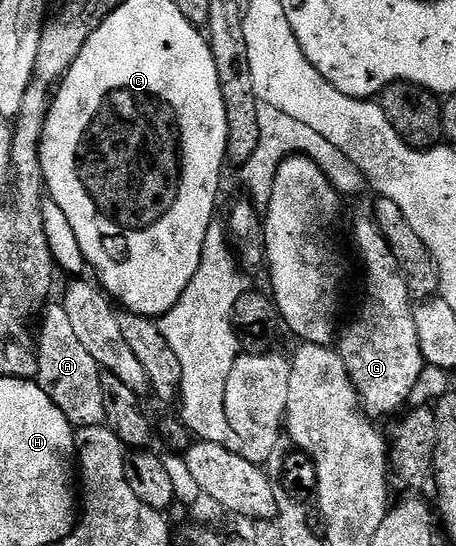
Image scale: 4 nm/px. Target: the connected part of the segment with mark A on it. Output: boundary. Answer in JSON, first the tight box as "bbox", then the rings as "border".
{"bbox":[35,302,104,428],"border":[[[49,302],[43,308],[44,320],[38,327],[36,344],[36,377],[35,382],[66,413],[73,428],[102,427],[104,422],[104,406],[102,405],[102,389],[100,388],[100,368],[93,363],[89,351],[78,341],[74,328],[70,326],[70,317],[66,317],[66,309],[59,302]]]}

